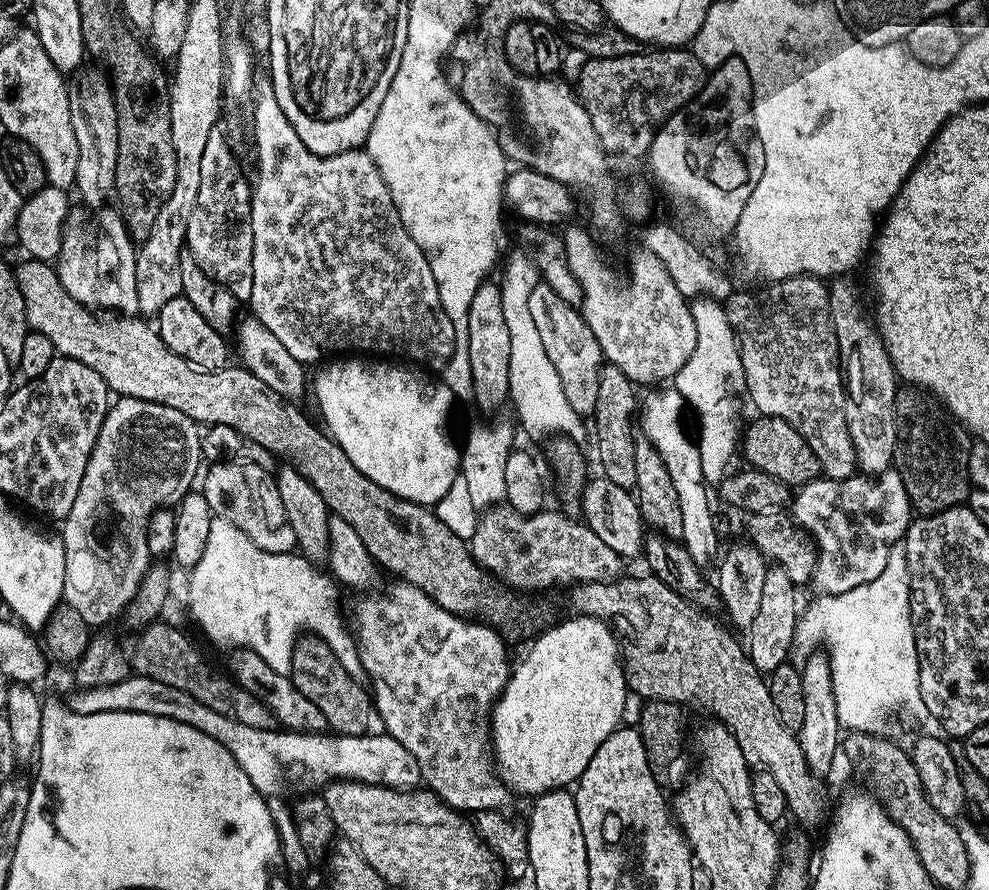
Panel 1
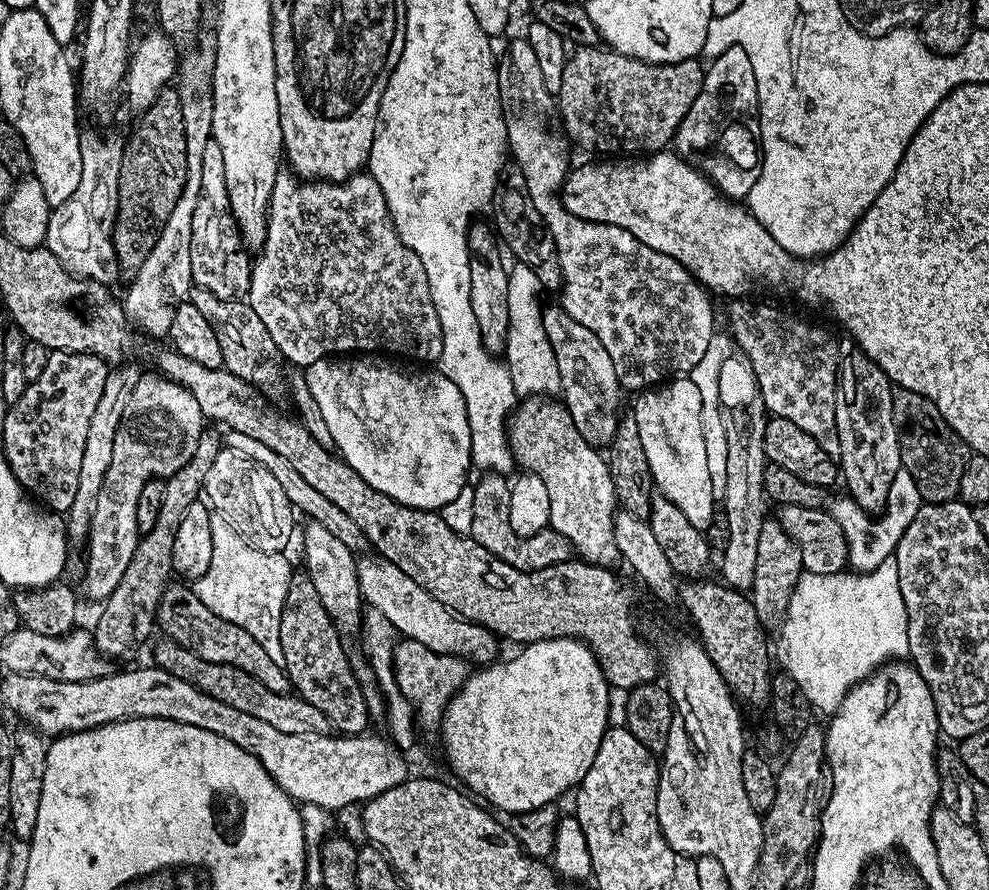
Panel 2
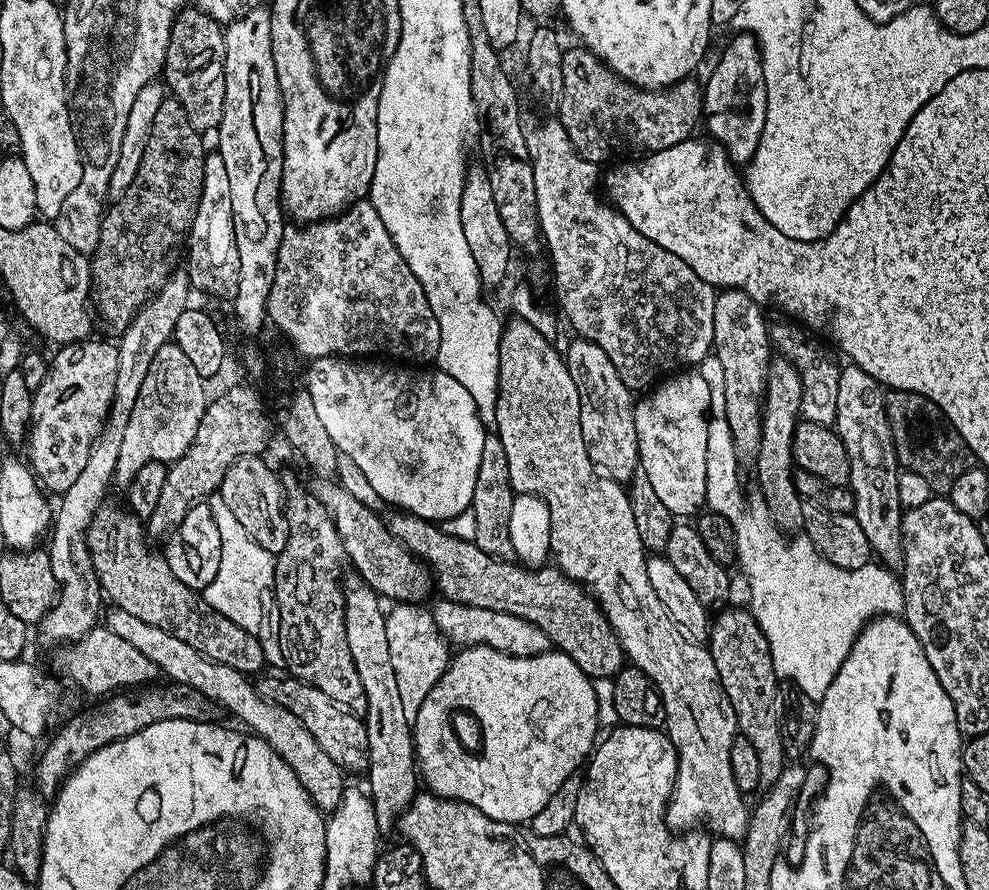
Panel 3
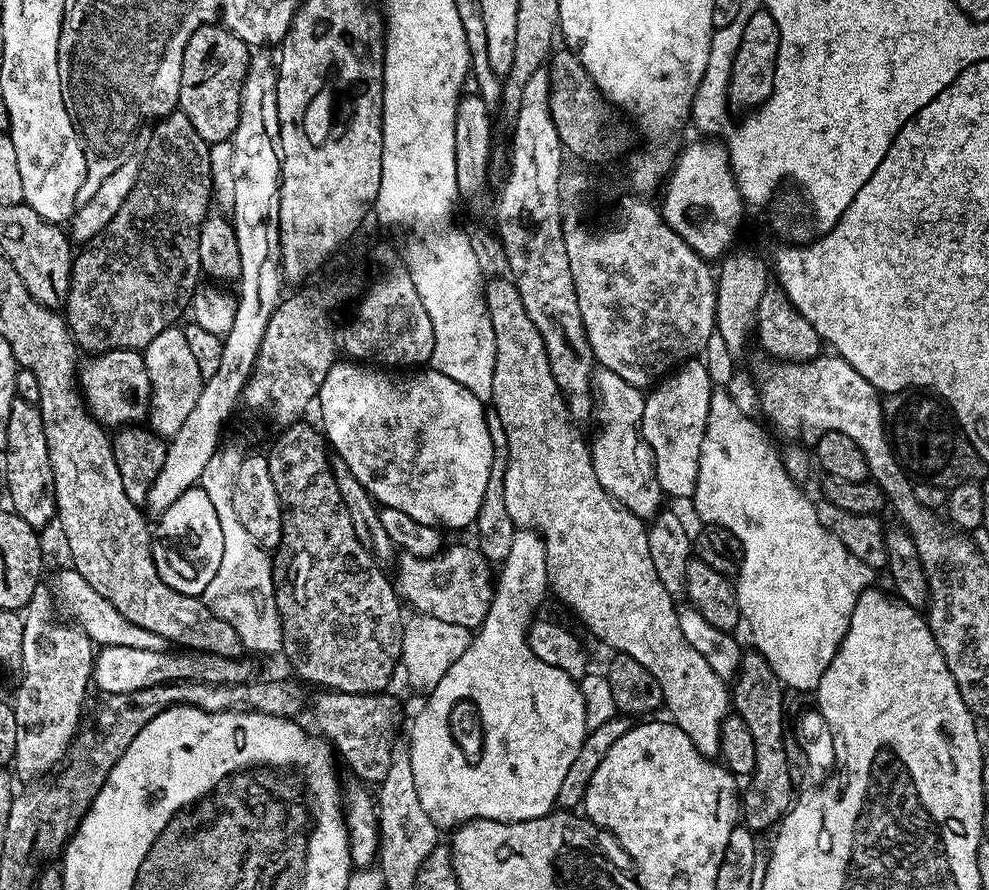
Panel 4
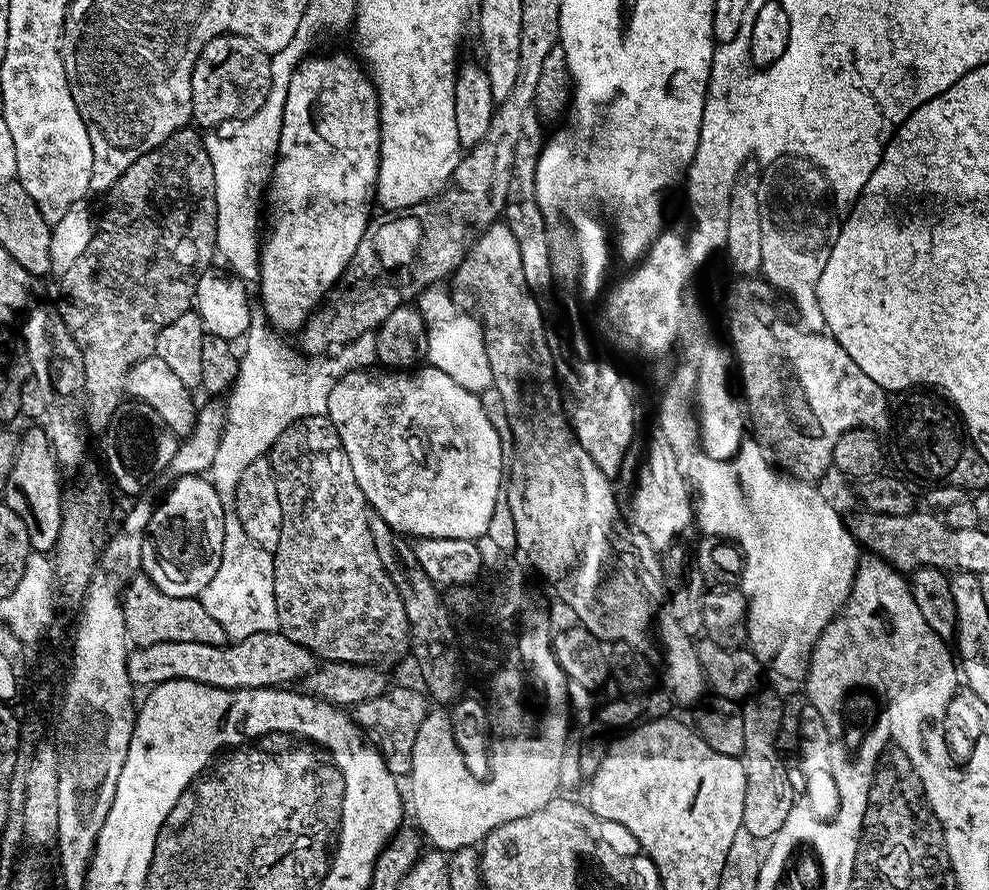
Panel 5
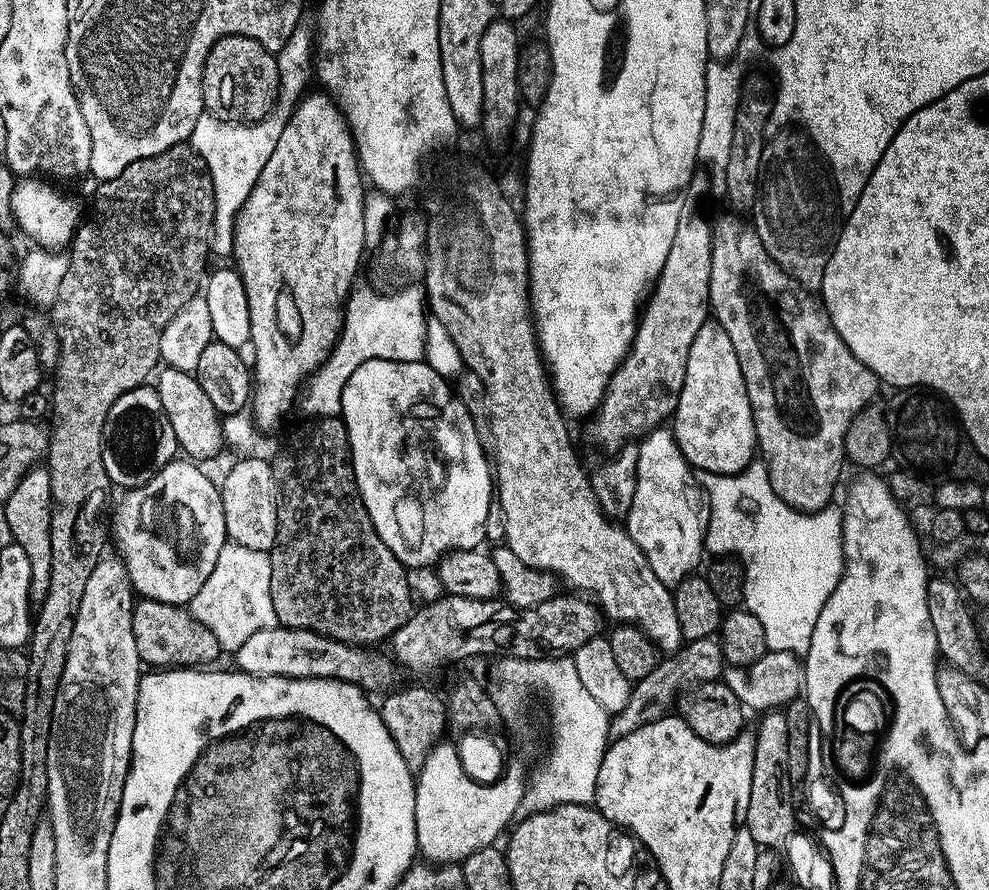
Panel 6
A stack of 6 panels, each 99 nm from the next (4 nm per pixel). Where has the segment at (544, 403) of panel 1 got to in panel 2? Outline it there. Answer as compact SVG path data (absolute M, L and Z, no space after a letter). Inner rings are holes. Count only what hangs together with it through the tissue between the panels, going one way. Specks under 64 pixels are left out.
M516 262L508 269L510 291L506 298L510 301L510 326L508 327L508 343L502 353L510 370L510 382L514 382L517 397L547 397L560 392L560 375L558 362L554 358L554 350L550 346L550 338L546 338L544 325L544 308L540 304L540 295L545 295L542 282L530 266Z

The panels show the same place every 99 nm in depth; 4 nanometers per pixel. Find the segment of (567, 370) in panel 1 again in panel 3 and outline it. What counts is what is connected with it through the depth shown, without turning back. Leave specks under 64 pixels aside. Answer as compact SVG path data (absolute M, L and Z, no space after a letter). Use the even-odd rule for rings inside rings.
M583 338L573 341L566 351L566 363L570 378L574 378L574 386L578 386L582 442L586 442L590 462L601 476L615 480L621 486L627 485L640 468L633 389L624 385L602 346Z

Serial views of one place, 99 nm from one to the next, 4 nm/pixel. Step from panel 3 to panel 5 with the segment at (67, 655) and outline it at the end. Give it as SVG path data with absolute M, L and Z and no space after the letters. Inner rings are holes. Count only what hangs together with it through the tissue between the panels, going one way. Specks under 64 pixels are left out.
M263 632L250 634L250 638L242 638L235 642L225 642L218 646L210 646L202 642L158 642L145 648L133 647L128 653L128 676L133 685L151 689L157 684L165 684L171 680L193 680L215 688L275 688L291 685L291 680L303 681L304 677L317 667L317 657L312 655L306 646L298 646L298 642L290 642L281 632Z

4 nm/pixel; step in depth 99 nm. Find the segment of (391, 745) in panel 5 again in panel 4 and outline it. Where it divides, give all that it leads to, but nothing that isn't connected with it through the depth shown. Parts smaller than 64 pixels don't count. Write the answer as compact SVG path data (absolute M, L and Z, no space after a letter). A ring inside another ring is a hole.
M317 691L316 705L312 712L316 715L316 724L321 728L323 739L348 763L352 776L360 782L379 782L384 779L384 770L390 759L388 731L396 720L396 700L389 694L363 692Z

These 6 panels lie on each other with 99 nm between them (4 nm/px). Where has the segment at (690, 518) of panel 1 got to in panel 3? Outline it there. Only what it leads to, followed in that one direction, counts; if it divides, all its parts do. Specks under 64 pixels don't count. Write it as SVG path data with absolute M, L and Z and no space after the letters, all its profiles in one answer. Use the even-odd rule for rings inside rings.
M680 370L661 379L655 387L641 396L644 397L641 400L639 397L634 404L634 422L638 434L642 474L650 478L659 500L665 504L666 510L672 512L673 517L695 517L706 504L706 442L710 416L710 386L698 370Z

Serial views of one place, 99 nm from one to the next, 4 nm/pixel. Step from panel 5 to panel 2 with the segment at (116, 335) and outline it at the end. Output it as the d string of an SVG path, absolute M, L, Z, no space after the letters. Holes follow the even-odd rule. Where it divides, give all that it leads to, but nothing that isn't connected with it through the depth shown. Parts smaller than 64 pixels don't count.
M169 86L158 94L150 110L139 113L136 129L122 148L118 178L118 214L112 231L112 241L121 273L134 274L146 262L146 254L154 250L170 210L186 182L186 130L182 124L182 102L175 87Z

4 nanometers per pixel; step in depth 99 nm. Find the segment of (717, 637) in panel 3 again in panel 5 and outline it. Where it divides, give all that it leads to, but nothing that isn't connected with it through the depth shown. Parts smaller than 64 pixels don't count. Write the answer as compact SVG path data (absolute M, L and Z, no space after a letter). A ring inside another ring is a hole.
M762 690L749 697L743 703L742 710L747 750L742 757L746 770L746 795L741 827L749 831L758 842L766 842L775 837L783 823L793 815L794 790L787 773L788 768L784 764L785 755L780 740L783 699Z

